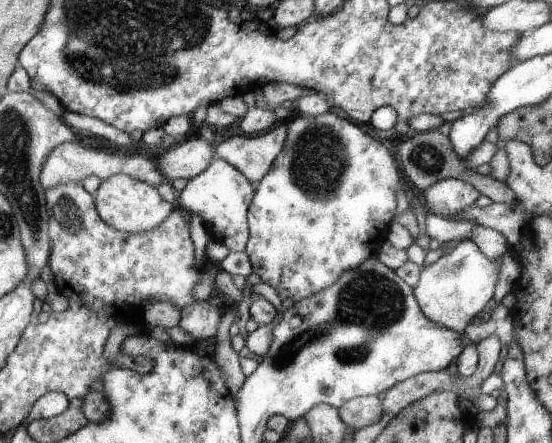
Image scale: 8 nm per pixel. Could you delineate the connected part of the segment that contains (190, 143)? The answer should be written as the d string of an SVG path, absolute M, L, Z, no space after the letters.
M198 135L177 142L173 150L156 153L156 165L169 181L176 178L192 179L200 175L214 159L217 143L211 143Z

